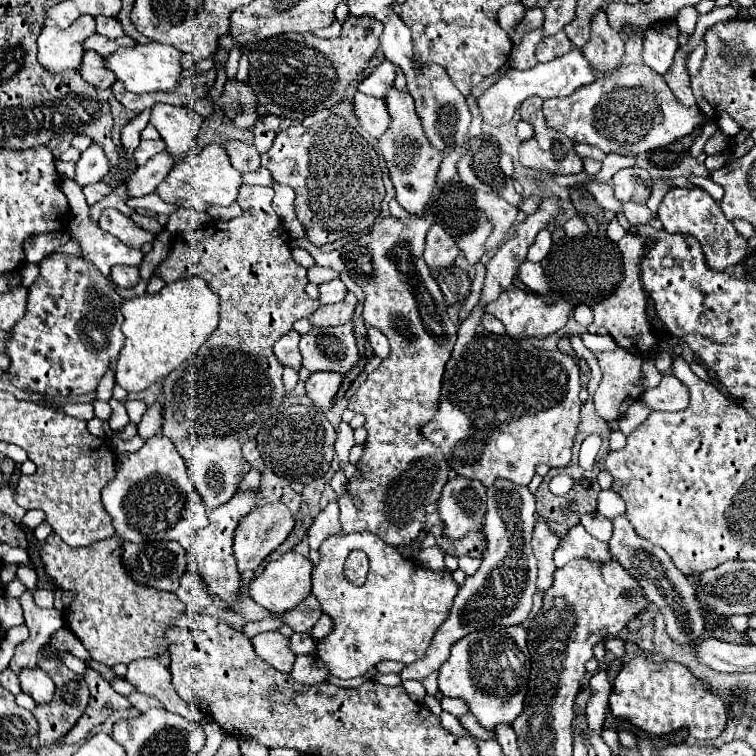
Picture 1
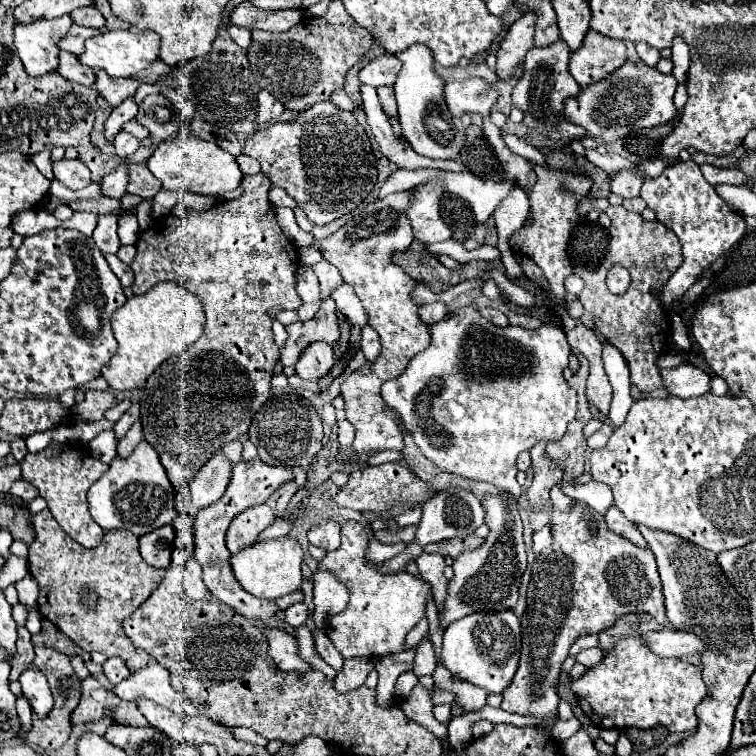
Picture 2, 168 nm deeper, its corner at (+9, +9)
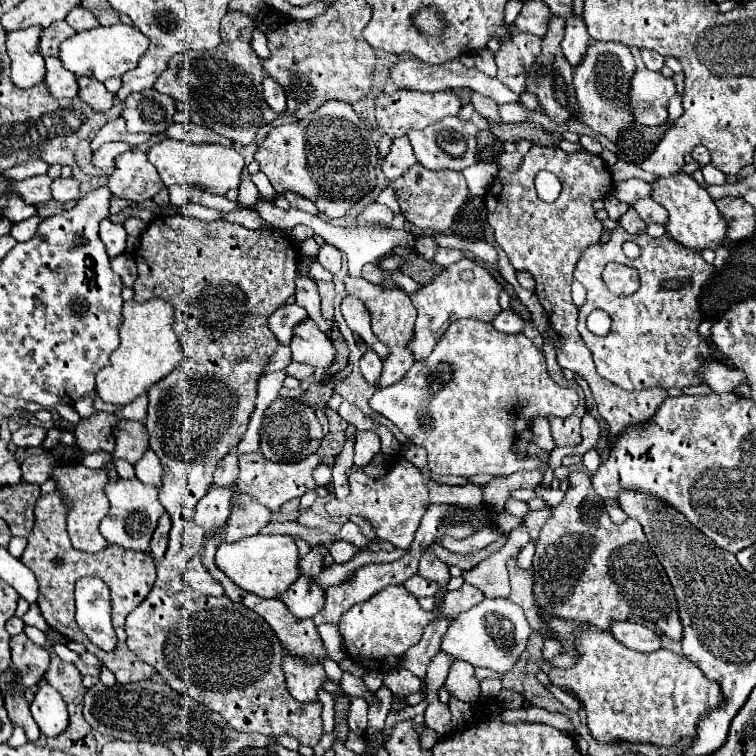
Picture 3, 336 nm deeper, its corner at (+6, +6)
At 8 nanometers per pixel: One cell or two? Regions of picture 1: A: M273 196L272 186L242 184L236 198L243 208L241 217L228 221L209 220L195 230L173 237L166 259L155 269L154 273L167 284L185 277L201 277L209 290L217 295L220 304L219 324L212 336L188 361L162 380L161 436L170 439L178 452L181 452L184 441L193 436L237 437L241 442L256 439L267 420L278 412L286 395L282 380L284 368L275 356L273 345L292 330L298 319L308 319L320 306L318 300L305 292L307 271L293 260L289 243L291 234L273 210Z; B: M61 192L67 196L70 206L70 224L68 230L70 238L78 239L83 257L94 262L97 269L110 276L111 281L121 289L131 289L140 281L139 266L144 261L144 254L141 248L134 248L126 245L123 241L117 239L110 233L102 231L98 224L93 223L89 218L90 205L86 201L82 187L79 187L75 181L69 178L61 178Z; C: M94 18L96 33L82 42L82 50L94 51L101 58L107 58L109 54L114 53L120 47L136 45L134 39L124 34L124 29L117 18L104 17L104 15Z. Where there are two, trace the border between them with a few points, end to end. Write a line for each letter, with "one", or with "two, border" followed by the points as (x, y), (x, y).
A: one
B: two, border (138, 266), (116, 264), (110, 269), (110, 275)
C: two, border (96, 32), (110, 37), (123, 35)

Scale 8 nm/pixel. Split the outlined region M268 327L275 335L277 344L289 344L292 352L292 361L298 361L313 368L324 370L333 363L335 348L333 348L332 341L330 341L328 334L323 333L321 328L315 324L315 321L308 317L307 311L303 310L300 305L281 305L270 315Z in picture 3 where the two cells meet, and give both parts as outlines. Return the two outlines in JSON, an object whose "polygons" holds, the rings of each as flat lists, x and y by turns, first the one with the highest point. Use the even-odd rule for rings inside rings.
{"polygons":[[[283,304,277,308,268,319,268,327,273,335,275,335,277,344,290,344,294,327,298,326,307,317,307,311,297,304]],[[309,317,294,327,289,348,292,352,292,361,305,363,316,369,326,370,335,357,335,348,328,334,323,333]]]}

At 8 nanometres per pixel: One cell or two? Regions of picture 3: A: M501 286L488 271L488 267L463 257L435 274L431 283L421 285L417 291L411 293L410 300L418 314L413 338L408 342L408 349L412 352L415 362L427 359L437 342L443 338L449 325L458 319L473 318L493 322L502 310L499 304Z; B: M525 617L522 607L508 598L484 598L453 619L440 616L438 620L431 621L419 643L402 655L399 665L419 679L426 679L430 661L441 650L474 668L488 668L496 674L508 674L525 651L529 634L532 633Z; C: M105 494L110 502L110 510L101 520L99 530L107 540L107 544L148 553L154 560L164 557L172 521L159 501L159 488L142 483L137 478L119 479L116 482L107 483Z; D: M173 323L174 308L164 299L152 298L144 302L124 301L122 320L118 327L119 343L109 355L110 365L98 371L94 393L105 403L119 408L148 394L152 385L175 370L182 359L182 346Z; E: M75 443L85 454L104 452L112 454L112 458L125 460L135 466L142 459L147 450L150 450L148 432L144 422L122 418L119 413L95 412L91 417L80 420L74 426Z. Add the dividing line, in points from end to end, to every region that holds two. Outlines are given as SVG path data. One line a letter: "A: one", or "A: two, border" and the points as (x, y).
A: one
B: two, border (452, 619), (440, 638), (440, 649)
C: two, border (165, 511), (158, 518), (157, 525), (152, 532), (149, 542), (150, 553)
D: one
E: two, border (119, 415), (110, 428), (111, 437), (114, 440), (112, 454)

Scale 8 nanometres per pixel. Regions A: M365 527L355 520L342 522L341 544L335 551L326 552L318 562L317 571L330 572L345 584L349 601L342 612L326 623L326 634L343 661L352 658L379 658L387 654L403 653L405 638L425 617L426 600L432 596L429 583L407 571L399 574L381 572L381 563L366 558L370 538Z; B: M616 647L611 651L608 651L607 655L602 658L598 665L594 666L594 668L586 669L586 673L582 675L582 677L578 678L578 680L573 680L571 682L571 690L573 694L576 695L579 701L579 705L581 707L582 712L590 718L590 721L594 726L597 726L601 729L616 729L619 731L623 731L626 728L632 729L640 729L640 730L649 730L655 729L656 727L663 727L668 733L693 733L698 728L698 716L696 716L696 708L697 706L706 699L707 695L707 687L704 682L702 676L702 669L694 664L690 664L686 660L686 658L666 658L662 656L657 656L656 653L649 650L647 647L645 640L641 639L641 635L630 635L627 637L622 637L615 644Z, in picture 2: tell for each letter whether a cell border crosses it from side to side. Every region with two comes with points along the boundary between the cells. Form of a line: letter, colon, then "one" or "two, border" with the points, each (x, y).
A: one
B: one

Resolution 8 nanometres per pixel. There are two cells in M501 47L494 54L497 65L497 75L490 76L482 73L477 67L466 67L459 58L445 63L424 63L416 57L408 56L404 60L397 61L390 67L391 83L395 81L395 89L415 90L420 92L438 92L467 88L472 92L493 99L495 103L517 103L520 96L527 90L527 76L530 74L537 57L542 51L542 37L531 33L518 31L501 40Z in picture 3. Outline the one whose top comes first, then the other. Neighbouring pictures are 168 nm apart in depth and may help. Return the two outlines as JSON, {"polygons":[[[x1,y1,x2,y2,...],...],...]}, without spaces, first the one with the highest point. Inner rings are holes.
{"polygons":[[[518,31,501,40,501,47,494,54,497,65,496,79,507,85,511,91,520,95,527,90,527,76,530,74,537,57,542,51,542,37,531,33]],[[408,56,404,60,397,61,389,70,391,83,395,81,395,89,398,90,415,90,420,92,438,92,446,90,454,90,456,88,467,88,472,92,484,95,493,99,495,103,517,103,520,100,520,95,511,91,507,85,500,83,496,76,490,76,482,73,477,67,466,67,459,58,445,63,432,64,424,63,416,59,416,57]]]}

